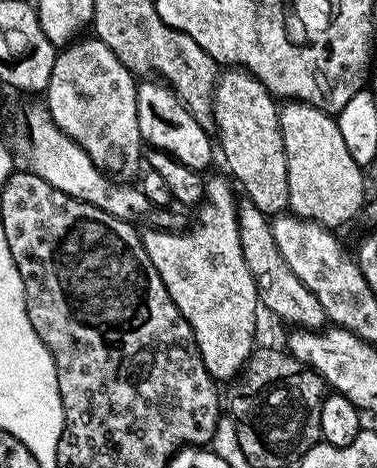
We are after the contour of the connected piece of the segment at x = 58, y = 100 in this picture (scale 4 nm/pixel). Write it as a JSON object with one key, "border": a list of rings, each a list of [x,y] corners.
{"border":[[[95,37],[75,40],[54,58],[44,104],[62,133],[73,139],[103,173],[130,179],[144,155],[136,112],[138,81],[107,44]]]}

